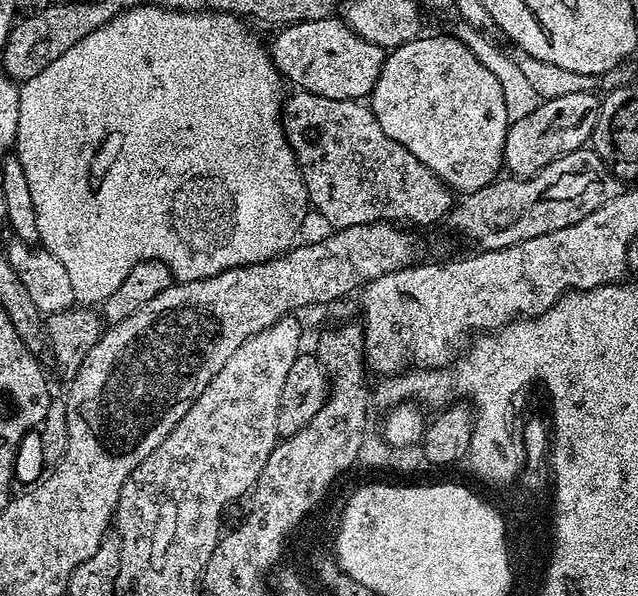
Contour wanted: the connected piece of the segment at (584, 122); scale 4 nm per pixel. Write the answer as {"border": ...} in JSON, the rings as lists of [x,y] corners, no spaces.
{"border":[[[595,92],[562,95],[544,100],[533,114],[514,121],[508,127],[503,162],[512,177],[532,176],[549,162],[584,147],[594,137],[601,100]]]}

